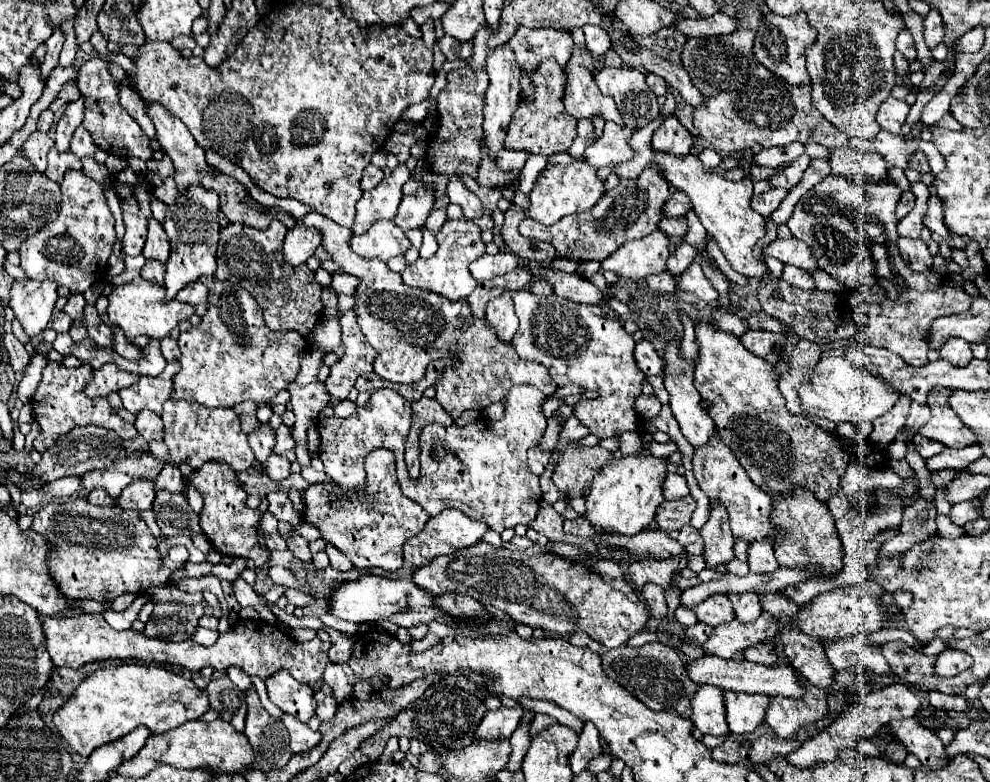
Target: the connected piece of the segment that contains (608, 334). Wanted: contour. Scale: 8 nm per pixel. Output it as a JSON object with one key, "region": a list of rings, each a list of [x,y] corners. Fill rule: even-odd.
{"region":[[[527,289],[515,291],[513,293],[517,317],[519,317],[519,329],[515,337],[511,339],[517,355],[521,359],[529,359],[535,363],[541,363],[543,367],[549,369],[549,375],[553,381],[563,387],[567,383],[579,383],[587,391],[599,389],[601,397],[599,399],[581,399],[575,405],[575,417],[589,427],[591,433],[595,433],[599,439],[607,437],[619,437],[625,431],[635,431],[637,429],[637,413],[633,411],[633,403],[637,395],[641,395],[641,383],[645,379],[645,373],[641,373],[633,361],[633,337],[623,329],[619,319],[615,317],[605,317],[601,315],[599,307],[595,305],[581,305],[581,303],[571,303],[565,301],[563,297],[551,295],[551,297],[537,297],[529,293]]]}

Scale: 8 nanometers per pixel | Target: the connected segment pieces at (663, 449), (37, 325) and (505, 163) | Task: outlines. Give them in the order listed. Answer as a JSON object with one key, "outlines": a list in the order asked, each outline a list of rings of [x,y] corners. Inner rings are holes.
{"outlines":[[[[653,441],[651,444],[649,444],[649,449],[651,453],[656,457],[668,458],[671,453],[677,451],[677,445],[675,445],[675,443],[673,443],[672,441],[667,444]]],[[[23,279],[11,285],[9,307],[29,337],[39,335],[51,321],[57,301],[57,283]]],[[[503,149],[501,153],[497,153],[497,165],[505,171],[511,171],[511,169],[521,169],[527,161],[529,153],[521,153],[521,151],[509,151],[509,149]]]]}

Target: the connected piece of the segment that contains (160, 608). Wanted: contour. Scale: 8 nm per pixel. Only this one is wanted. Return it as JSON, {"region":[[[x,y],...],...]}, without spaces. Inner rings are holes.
{"region":[[[177,601],[157,603],[143,633],[161,641],[185,641],[195,633],[201,615],[203,605],[185,605]]]}

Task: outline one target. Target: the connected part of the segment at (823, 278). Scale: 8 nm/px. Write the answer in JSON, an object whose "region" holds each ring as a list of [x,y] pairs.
{"region":[[[817,269],[817,273],[811,273],[815,283],[817,283],[817,289],[821,291],[835,291],[835,293],[841,293],[845,287],[841,283],[837,283],[833,277],[829,277],[825,271]]]}

